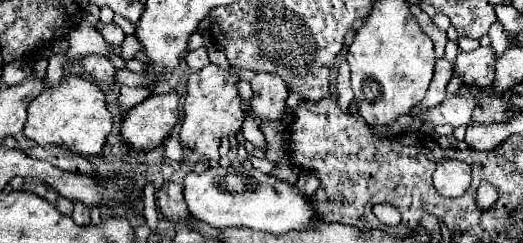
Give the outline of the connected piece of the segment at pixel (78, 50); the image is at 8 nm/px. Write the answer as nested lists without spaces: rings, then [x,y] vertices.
[[[85,19],[71,29],[71,33],[67,35],[67,41],[69,41],[67,63],[81,61],[89,53],[99,53],[99,55],[109,57],[109,51],[111,51],[111,47],[105,43],[103,35],[93,25],[85,23]]]

